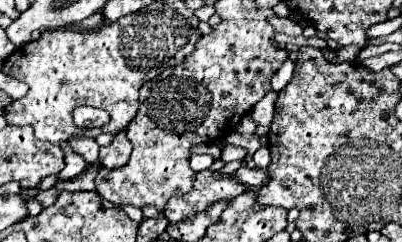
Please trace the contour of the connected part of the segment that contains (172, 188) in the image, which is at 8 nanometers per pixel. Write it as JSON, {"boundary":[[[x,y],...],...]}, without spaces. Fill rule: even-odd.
{"boundary":[[[222,21],[210,35],[202,35],[184,63],[144,83],[140,111],[126,127],[126,137],[134,145],[130,161],[120,169],[102,167],[96,191],[110,203],[152,205],[158,211],[164,211],[170,197],[188,193],[194,181],[188,149],[198,143],[220,143],[270,91],[272,75],[288,57],[284,49],[274,47],[272,37],[274,27],[268,21]]]}

